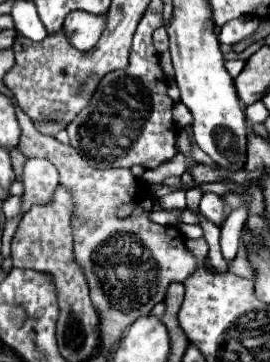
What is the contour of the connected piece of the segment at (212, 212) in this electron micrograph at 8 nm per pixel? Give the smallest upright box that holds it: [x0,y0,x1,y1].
[201,193,223,225]

